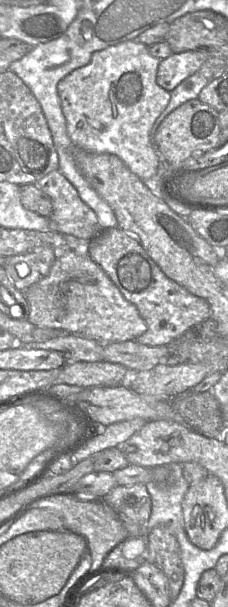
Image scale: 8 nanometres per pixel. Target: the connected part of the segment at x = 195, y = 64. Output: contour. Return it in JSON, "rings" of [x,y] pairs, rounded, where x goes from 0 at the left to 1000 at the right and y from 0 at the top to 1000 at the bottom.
{"rings":[[[864,84],[759,87],[711,97],[689,115],[684,135],[715,147],[750,152],[803,132],[873,117],[908,94]]]}

